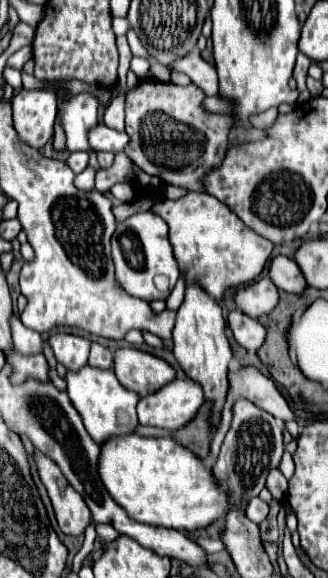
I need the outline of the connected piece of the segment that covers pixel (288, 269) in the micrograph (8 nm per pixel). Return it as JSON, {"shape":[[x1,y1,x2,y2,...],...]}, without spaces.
{"shape":[[275,256,271,260,269,276,273,284,283,292,291,292,299,296,307,288,307,282,303,280,303,274,299,272,297,264,293,262,293,258,287,258,287,256]]}

